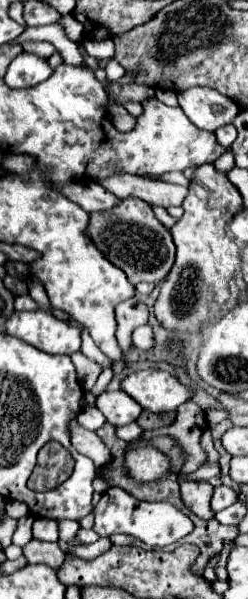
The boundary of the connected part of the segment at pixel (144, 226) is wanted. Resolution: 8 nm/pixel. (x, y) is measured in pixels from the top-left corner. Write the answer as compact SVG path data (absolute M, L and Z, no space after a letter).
M137 198L123 200L113 212L93 212L89 220L87 234L91 236L93 244L113 262L119 266L131 284L139 282L161 282L175 260L175 244L169 230L155 218L151 206Z

